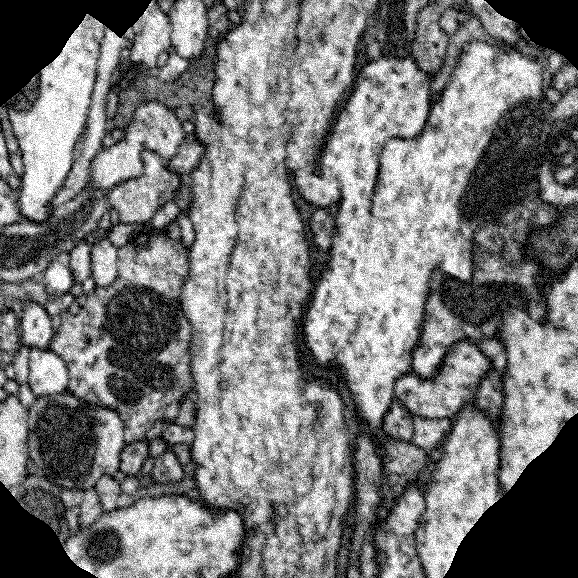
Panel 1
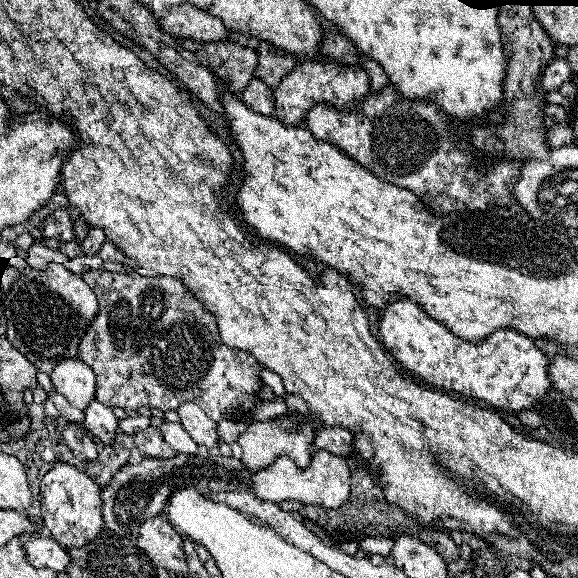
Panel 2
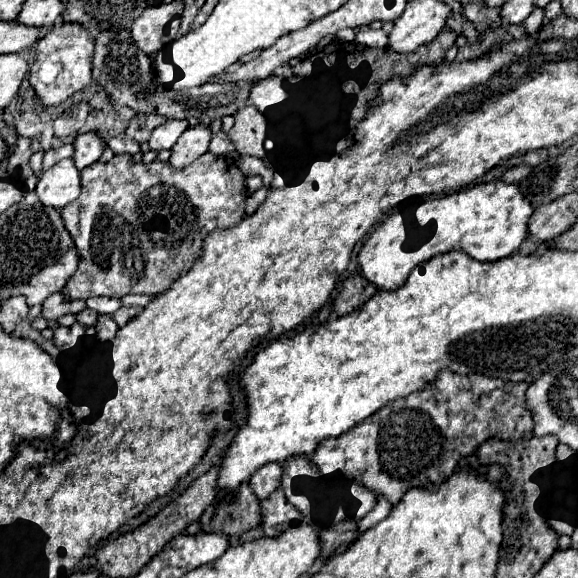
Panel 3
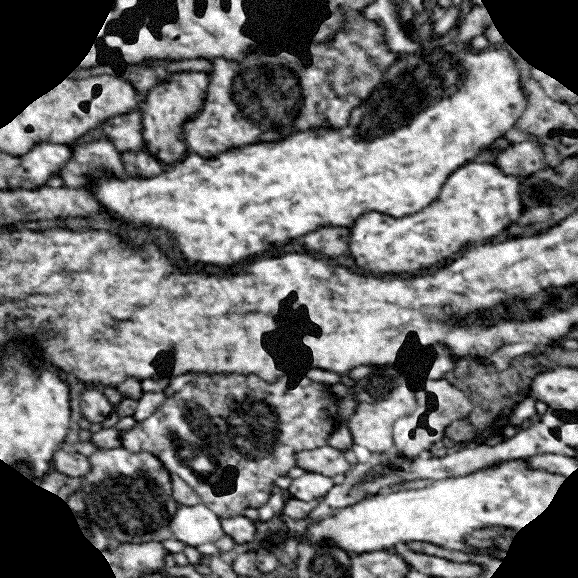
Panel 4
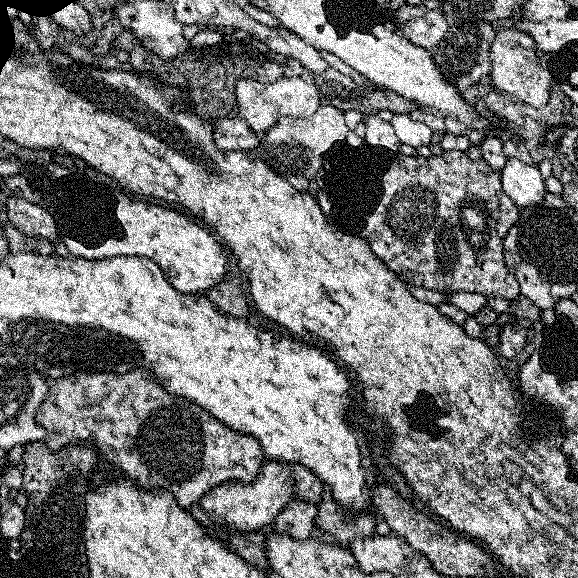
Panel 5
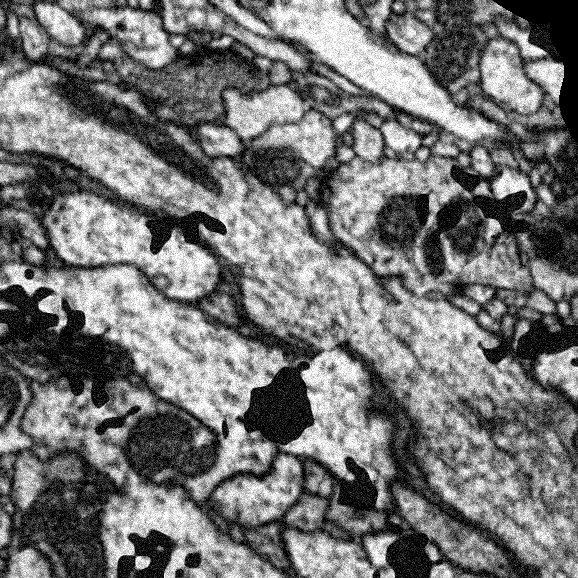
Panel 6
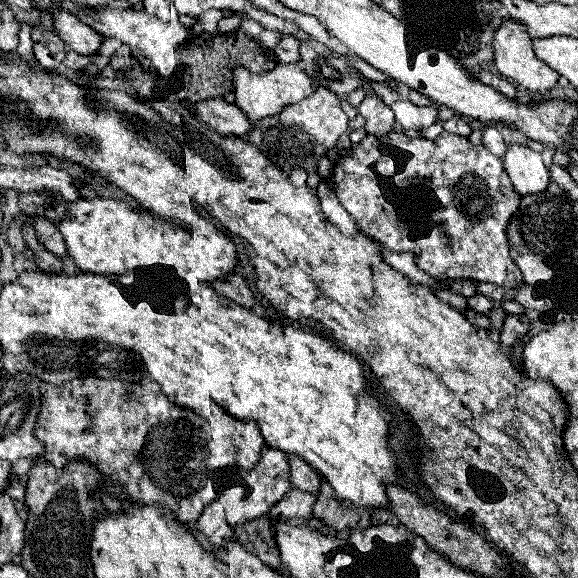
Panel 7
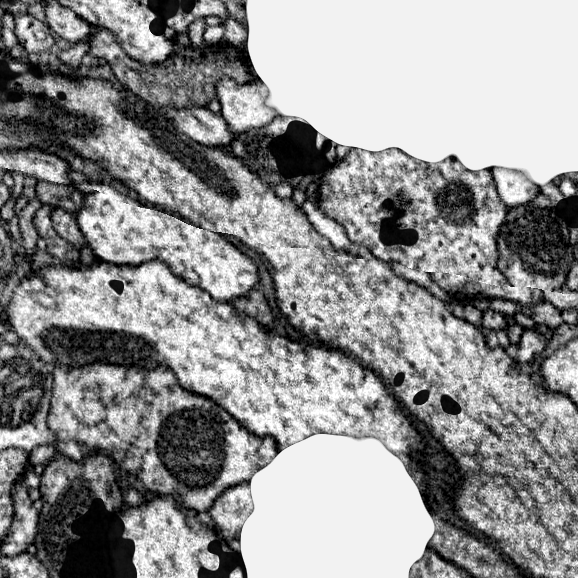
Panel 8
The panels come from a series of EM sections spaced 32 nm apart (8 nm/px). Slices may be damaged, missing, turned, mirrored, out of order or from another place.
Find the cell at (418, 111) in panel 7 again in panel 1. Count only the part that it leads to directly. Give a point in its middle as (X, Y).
(80, 256)

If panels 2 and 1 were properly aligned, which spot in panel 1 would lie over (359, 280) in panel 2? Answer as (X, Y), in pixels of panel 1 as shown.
(342, 221)

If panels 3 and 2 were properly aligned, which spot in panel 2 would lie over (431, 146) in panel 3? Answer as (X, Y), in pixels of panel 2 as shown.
(441, 441)

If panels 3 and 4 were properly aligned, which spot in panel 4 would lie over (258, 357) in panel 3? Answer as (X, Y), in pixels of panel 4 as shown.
(220, 261)

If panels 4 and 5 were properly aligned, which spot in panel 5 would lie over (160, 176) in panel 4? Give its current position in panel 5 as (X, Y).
(304, 460)

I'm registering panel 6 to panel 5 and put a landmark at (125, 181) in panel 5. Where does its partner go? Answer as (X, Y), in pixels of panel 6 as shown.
(113, 189)

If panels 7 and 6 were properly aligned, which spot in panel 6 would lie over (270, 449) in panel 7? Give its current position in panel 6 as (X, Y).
(283, 454)

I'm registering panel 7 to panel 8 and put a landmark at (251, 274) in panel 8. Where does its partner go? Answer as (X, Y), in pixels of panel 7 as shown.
(235, 259)

